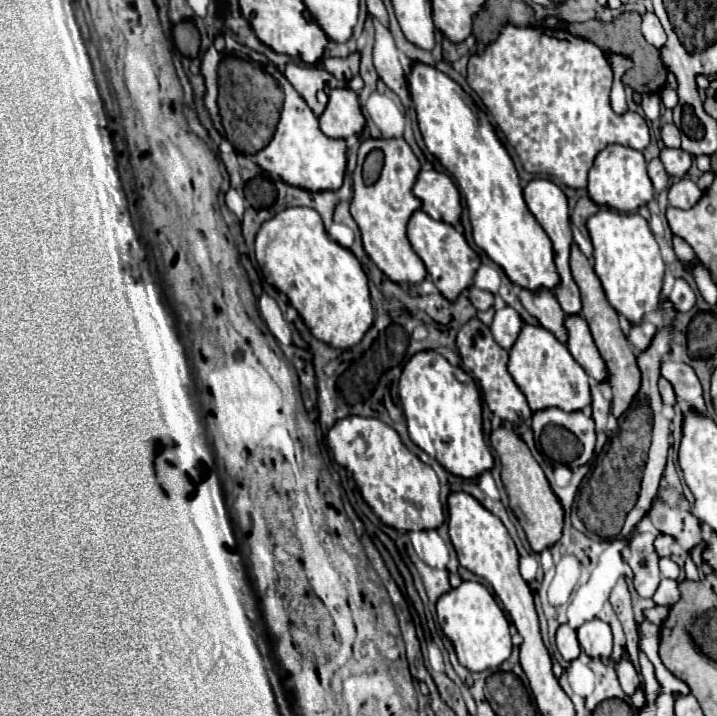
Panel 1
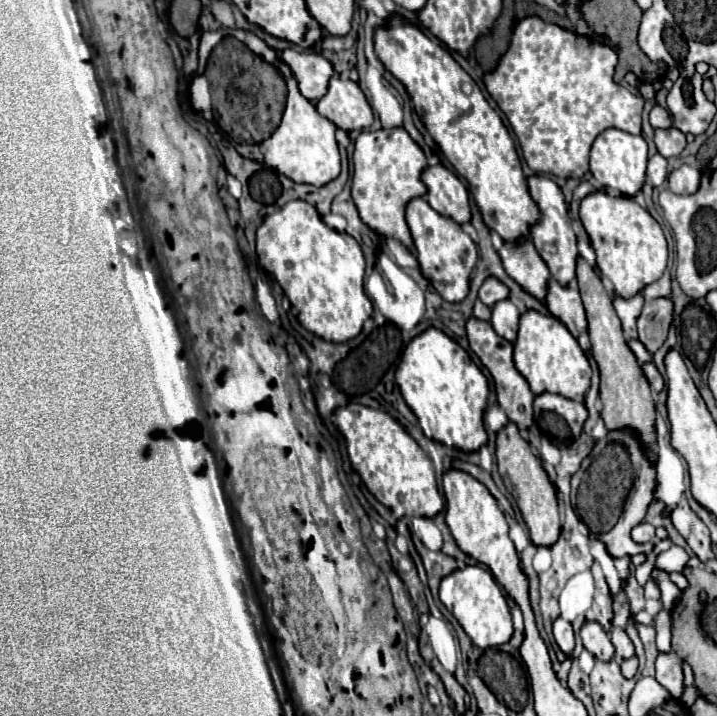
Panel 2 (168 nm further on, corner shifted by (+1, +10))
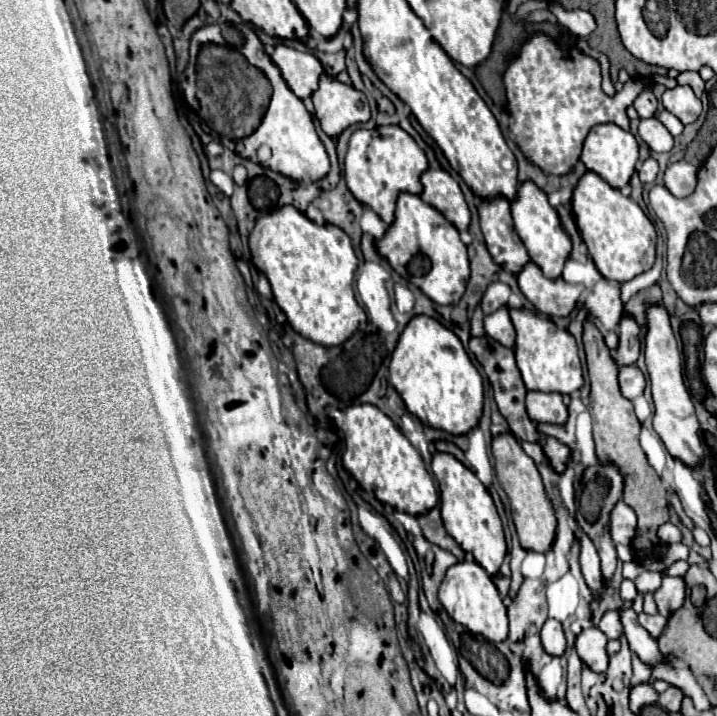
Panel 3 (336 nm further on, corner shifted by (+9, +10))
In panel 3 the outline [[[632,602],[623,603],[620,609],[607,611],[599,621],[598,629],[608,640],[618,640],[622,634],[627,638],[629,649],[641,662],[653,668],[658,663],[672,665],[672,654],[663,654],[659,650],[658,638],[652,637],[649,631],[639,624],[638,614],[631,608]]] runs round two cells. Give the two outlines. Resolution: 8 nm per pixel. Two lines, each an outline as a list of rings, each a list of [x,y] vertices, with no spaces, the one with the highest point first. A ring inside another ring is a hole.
[[[624,602],[623,607],[620,607],[620,609],[609,610],[601,617],[598,629],[607,636],[608,640],[618,640],[624,634],[623,624],[621,624],[621,614],[624,613],[624,610],[631,608],[631,606],[632,602]]]
[[[632,608],[624,610],[621,614],[621,624],[623,624],[630,651],[637,655],[641,662],[651,668],[658,663],[672,665],[674,662],[672,654],[663,654],[659,650],[658,638],[652,637],[652,634],[639,624],[638,614]]]

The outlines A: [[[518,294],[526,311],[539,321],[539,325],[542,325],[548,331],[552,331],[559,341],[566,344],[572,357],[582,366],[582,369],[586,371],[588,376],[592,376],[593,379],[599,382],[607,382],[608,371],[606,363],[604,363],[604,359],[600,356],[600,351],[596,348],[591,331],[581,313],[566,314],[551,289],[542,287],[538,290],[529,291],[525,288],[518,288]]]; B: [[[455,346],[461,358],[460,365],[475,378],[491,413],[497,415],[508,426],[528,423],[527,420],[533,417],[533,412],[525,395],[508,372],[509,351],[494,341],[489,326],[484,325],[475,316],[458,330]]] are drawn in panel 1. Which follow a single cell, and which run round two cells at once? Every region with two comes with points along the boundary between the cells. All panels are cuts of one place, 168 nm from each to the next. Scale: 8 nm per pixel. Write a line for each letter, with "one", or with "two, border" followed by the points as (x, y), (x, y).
A: two, border (566, 314), (564, 320), (566, 343)
B: one

